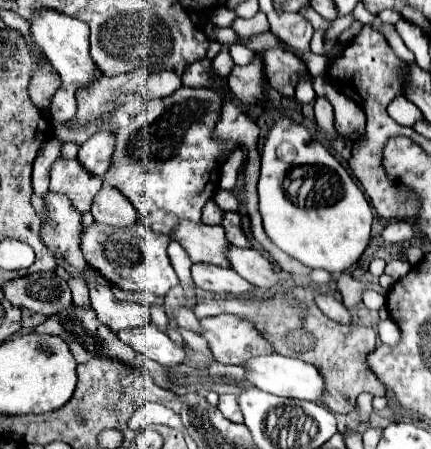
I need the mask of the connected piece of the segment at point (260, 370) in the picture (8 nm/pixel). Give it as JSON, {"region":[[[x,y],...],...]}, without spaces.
{"region":[[[262,355],[262,357],[252,357],[244,365],[248,379],[262,391],[278,395],[278,397],[290,397],[290,399],[302,399],[302,401],[312,401],[312,403],[322,403],[322,393],[324,393],[324,379],[322,373],[300,359],[292,357],[282,357],[282,355]]]}

